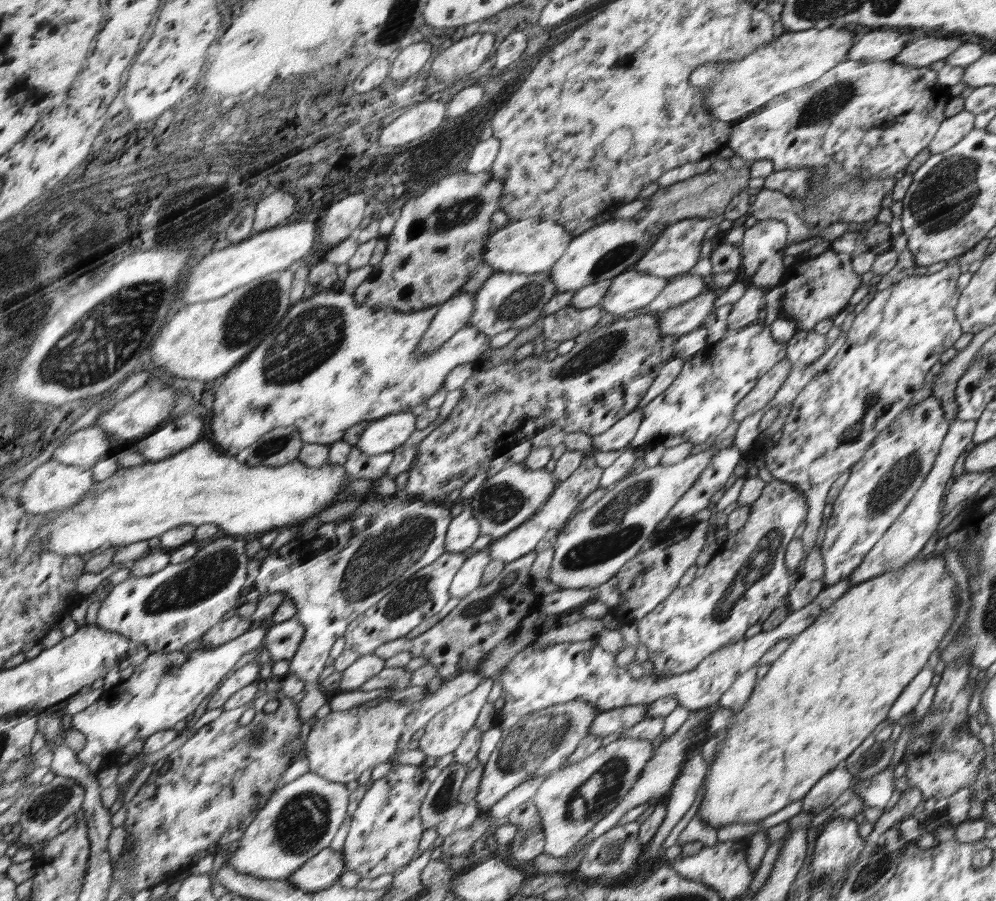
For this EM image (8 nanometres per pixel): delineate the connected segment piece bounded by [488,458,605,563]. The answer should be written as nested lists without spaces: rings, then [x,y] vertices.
[[[585,458],[582,460],[580,466],[578,466],[566,480],[557,482],[552,494],[547,498],[547,501],[541,506],[538,512],[534,514],[532,519],[518,526],[518,528],[514,528],[514,530],[508,532],[506,536],[502,536],[502,538],[498,538],[498,540],[492,540],[488,545],[490,557],[500,559],[505,563],[514,562],[516,558],[524,557],[524,554],[532,553],[536,544],[538,544],[550,530],[559,531],[564,526],[567,526],[567,523],[571,521],[574,514],[576,514],[574,513],[576,508],[584,502],[584,498],[586,498],[588,494],[592,494],[594,490],[598,490],[604,469],[605,468],[596,465],[593,459]]]

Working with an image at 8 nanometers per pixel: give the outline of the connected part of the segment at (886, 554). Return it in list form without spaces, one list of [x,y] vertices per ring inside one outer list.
[[[955,420],[950,422],[950,432],[944,437],[943,446],[940,449],[939,456],[936,457],[935,466],[928,473],[927,480],[920,485],[919,492],[912,497],[911,504],[899,515],[899,519],[884,533],[875,548],[864,557],[862,564],[850,575],[850,587],[862,584],[876,576],[886,572],[896,570],[902,565],[910,562],[914,557],[920,554],[922,548],[934,530],[937,530],[938,523],[942,520],[941,501],[944,495],[944,488],[948,480],[952,478],[952,469],[958,456],[972,446],[972,436],[976,428],[976,420]]]

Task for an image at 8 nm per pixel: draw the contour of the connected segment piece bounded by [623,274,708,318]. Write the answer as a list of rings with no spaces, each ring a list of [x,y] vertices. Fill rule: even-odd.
[[[683,275],[679,280],[674,280],[666,286],[663,293],[659,295],[648,306],[625,313],[626,318],[634,318],[638,314],[652,314],[652,312],[660,312],[668,310],[675,305],[694,299],[708,289],[708,278],[701,276]]]

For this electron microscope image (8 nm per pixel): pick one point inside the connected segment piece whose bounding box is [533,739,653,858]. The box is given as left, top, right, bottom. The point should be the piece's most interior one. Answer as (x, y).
(571, 801)

